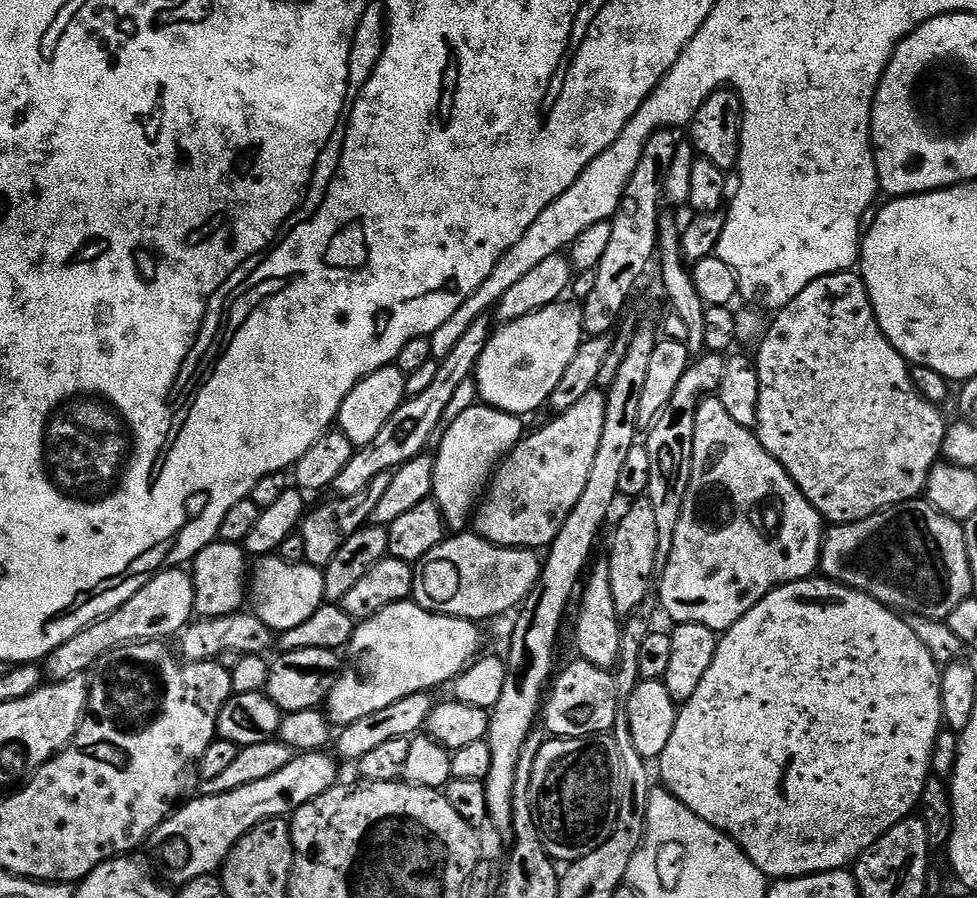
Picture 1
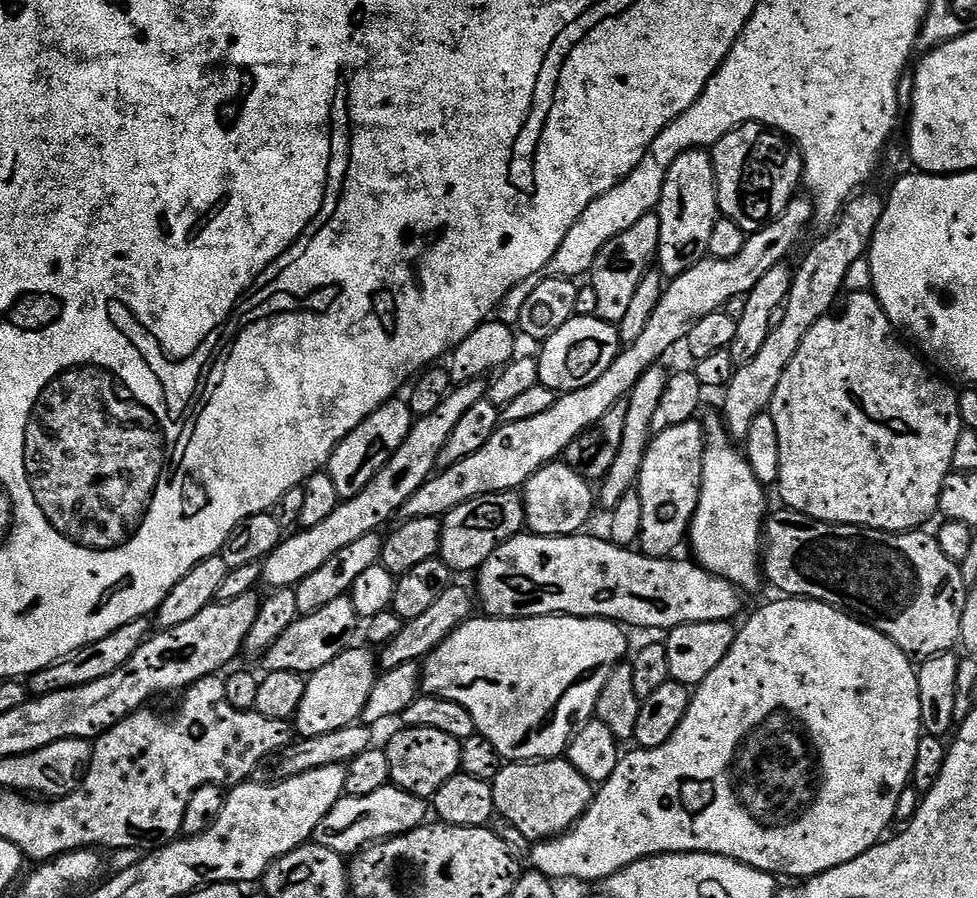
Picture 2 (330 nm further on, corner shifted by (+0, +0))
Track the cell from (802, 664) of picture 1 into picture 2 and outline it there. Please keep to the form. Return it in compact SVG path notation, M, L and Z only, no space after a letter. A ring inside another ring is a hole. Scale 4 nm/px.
M776 599L780 600L758 609L744 625L739 625L726 658L722 658L722 662L718 662L718 666L714 666L714 670L706 674L704 681L695 685L692 701L686 710L686 718L682 718L682 726L674 730L670 742L657 748L637 747L636 752L625 751L618 766L614 766L614 774L610 774L605 784L599 785L592 805L584 811L580 821L560 836L553 836L550 840L541 840L531 845L531 867L535 871L553 882L604 882L615 872L621 872L626 866L648 856L664 856L667 852L705 852L737 860L760 872L771 872L777 878L807 878L822 874L826 870L834 870L834 866L854 862L854 858L866 854L866 850L881 843L885 835L883 832L888 827L893 827L898 798L902 798L902 794L910 786L914 754L918 751L918 742L922 735L922 706L918 706L917 665L913 657L905 654L894 642L890 642L886 634L882 634L877 628L871 628L847 611L817 600Z

